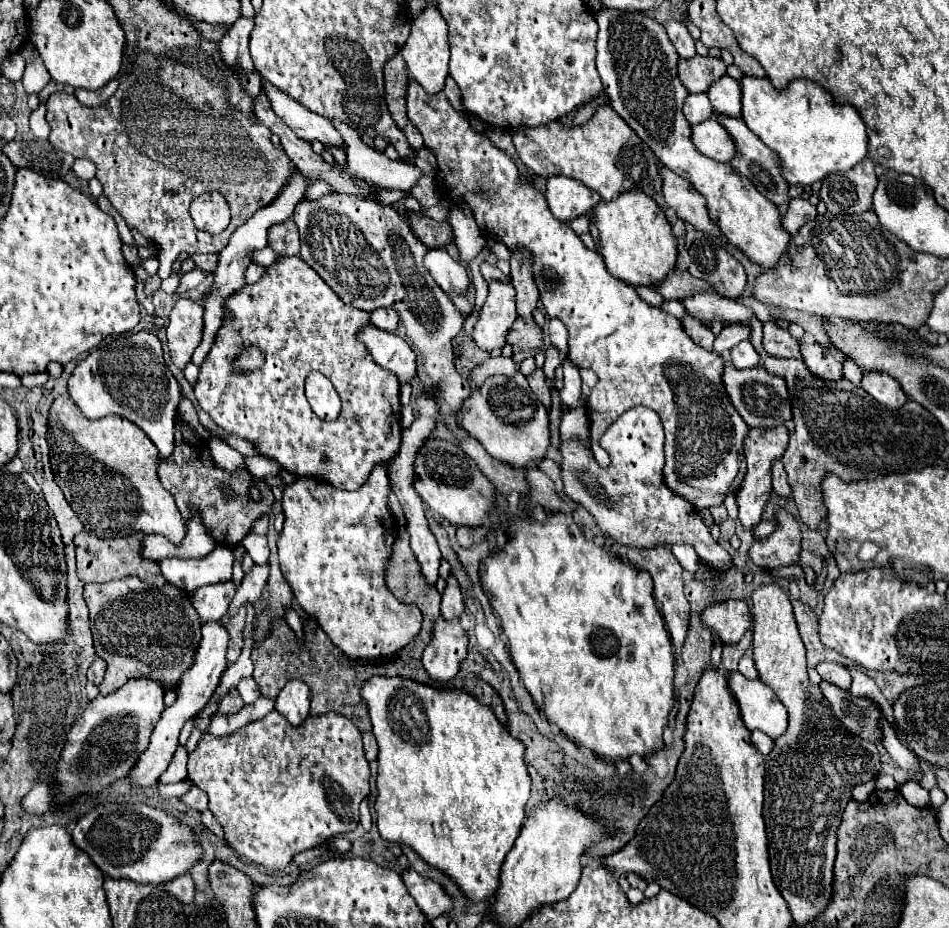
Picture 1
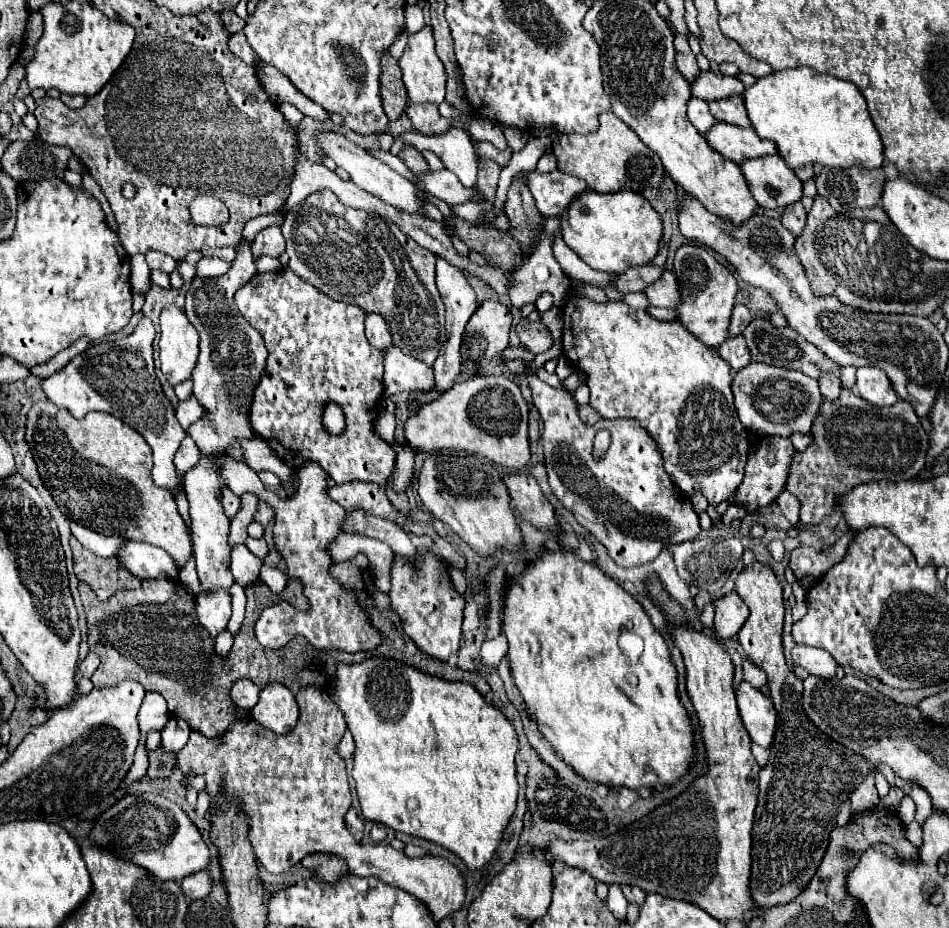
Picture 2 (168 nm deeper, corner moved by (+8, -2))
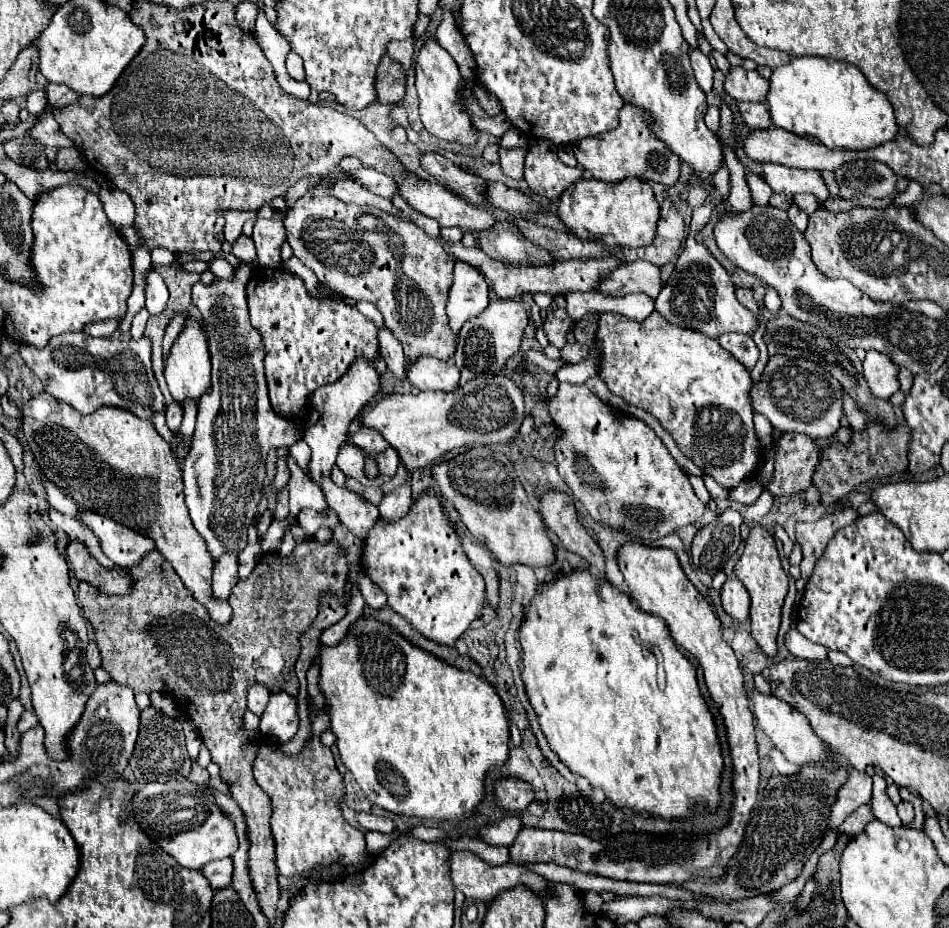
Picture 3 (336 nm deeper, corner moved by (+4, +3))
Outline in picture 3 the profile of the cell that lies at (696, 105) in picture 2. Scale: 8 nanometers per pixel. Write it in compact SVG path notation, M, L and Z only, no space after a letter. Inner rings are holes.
M709 106L707 114L705 114L705 124L711 132L719 134L719 108L717 106Z

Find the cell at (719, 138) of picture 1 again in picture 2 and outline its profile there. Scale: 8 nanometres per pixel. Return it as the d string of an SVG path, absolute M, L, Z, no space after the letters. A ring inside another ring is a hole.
M717 121L707 133L705 141L713 151L723 155L733 163L743 163L745 159L753 159L759 155L777 155L777 149L771 141L759 139L753 127L743 129L737 125Z

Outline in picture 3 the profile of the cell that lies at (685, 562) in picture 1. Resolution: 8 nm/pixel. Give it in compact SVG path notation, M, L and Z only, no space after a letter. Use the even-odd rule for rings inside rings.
M727 508L723 514L717 516L715 522L703 526L695 534L691 546L693 568L709 576L715 576L719 570L723 570L725 562L739 548L741 524L743 524L741 512Z

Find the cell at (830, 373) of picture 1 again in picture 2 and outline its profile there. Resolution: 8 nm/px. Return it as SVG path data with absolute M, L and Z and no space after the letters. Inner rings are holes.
M829 371L829 373L825 373L825 375L821 375L821 377L819 377L819 389L821 389L823 397L833 399L833 401L835 401L835 399L839 397L841 385L839 385L839 379Z

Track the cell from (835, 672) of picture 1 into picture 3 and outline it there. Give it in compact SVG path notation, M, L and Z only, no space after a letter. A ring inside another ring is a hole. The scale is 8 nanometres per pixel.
M791 628L785 634L785 646L787 650L797 656L797 658L805 658L805 660L825 660L827 658L827 650L825 646L813 644L811 640L807 640L805 636L799 634L797 628Z

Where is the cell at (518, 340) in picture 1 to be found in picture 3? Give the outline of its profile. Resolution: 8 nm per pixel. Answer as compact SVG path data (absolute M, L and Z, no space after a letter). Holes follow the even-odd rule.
M565 308L549 310L547 320L543 322L547 340L557 348L563 348L567 344L567 334L573 330L573 326L575 326L575 322L565 314Z

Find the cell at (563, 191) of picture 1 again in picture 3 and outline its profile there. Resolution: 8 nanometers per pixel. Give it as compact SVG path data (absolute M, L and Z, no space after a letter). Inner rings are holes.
M533 140L531 150L525 156L525 182L533 194L557 200L563 190L575 184L581 176L583 170L579 166L565 166L547 140Z

